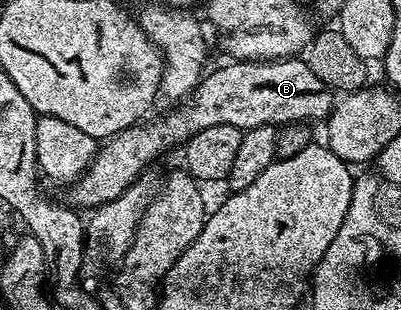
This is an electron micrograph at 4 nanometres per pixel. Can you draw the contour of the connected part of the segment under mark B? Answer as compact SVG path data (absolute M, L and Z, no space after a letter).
M283 59L281 61L236 61L222 65L205 74L190 96L175 104L171 113L166 113L162 121L139 123L130 129L120 131L109 138L97 150L93 161L78 180L73 182L69 200L79 210L93 211L99 205L108 203L124 191L165 149L173 145L182 147L198 132L216 124L227 124L243 131L261 125L296 124L298 122L315 123L329 117L330 110L336 104L335 94L312 71L308 71L301 59Z

